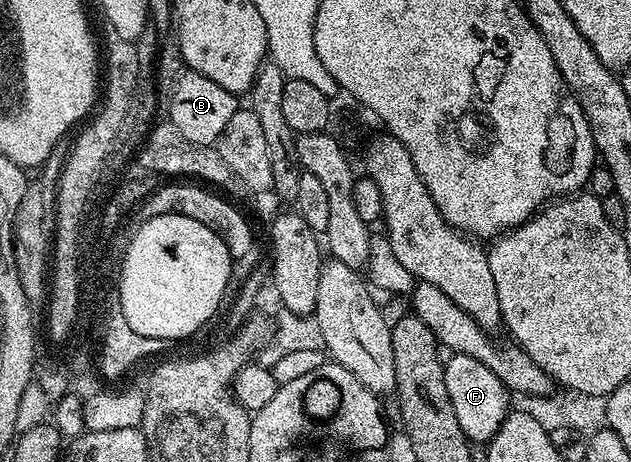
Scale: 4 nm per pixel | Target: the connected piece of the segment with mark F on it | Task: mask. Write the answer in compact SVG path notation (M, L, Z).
M452 355L450 359L444 363L443 373L445 390L449 390L449 402L453 402L453 414L457 414L457 423L460 424L468 441L476 445L479 443L480 446L486 445L495 437L501 422L508 414L508 390L501 382L501 378L497 378L493 370L477 362L477 358Z

